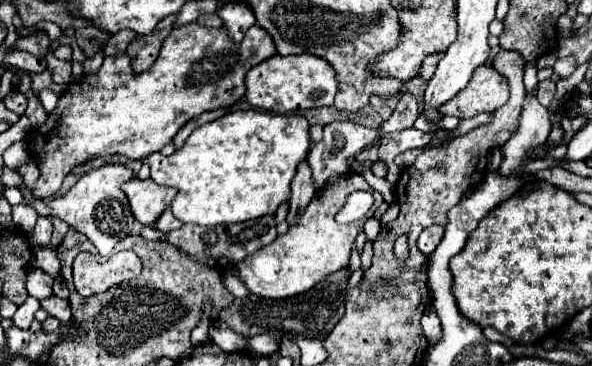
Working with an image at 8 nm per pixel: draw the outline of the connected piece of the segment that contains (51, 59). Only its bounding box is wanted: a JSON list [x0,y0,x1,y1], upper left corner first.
[46,51,72,85]

